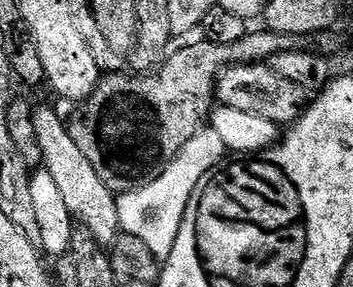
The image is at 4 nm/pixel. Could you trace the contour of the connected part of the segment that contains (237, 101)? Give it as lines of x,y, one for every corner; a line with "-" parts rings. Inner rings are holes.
267,63
233,64
216,77
214,93
221,105
234,110
247,110
249,114
259,114
270,118
277,126
291,126
300,119
310,103
310,94
302,86
282,78

